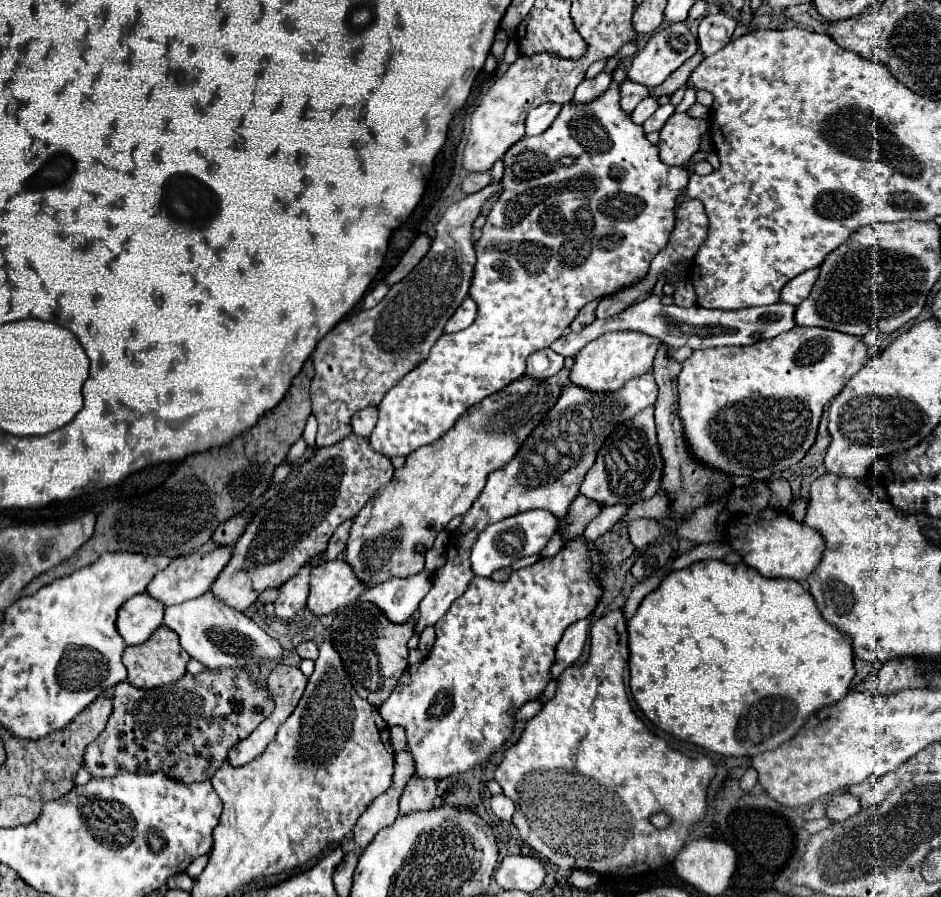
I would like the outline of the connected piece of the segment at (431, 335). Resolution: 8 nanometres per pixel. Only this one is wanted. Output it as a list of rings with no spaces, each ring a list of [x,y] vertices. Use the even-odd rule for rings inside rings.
[[[495,183],[451,205],[435,225],[431,249],[421,263],[403,281],[395,283],[379,305],[349,315],[317,343],[317,355],[315,351],[311,355],[313,365],[317,363],[311,381],[313,415],[319,421],[317,447],[347,437],[351,417],[357,411],[377,405],[401,377],[427,359],[429,349],[443,335],[445,323],[467,297],[475,265],[471,225],[487,197],[499,189],[499,183]]]

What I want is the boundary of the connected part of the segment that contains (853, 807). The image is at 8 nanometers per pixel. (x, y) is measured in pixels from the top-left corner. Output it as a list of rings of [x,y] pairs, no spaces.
[[[839,793],[829,799],[825,817],[831,821],[843,821],[843,819],[849,819],[851,815],[857,815],[857,813],[859,813],[859,799],[855,799],[849,793]]]

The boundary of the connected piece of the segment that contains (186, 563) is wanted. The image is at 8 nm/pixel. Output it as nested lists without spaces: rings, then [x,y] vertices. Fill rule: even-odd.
[[[217,547],[215,551],[211,553],[205,553],[205,555],[199,555],[199,553],[193,553],[193,555],[183,555],[183,557],[175,557],[163,571],[159,571],[155,575],[155,579],[151,579],[151,583],[147,585],[147,593],[157,599],[159,603],[163,603],[165,607],[167,605],[179,605],[183,601],[189,601],[189,599],[195,599],[199,595],[203,595],[205,591],[209,591],[209,587],[213,585],[213,581],[217,579],[217,575],[221,573],[221,569],[227,565],[227,561],[231,559],[231,553],[233,549],[231,547]]]

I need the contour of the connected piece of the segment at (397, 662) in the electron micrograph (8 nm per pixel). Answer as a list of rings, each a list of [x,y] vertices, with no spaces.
[[[353,603],[347,609],[335,613],[331,623],[333,643],[345,663],[345,671],[351,677],[351,683],[359,697],[363,697],[373,707],[381,707],[387,697],[393,693],[399,677],[407,669],[407,641],[415,633],[415,621],[395,627],[395,623],[387,623],[371,603]]]

